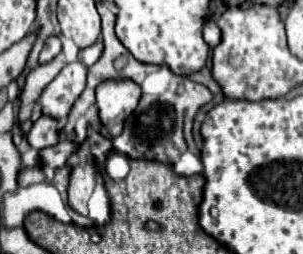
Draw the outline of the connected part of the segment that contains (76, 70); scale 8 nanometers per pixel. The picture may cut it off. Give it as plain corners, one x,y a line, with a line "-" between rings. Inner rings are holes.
77,59
75,63
69,63
39,97
39,107
43,109
43,115
51,115
59,121
65,121
73,103
85,91
85,85
87,67
81,59

